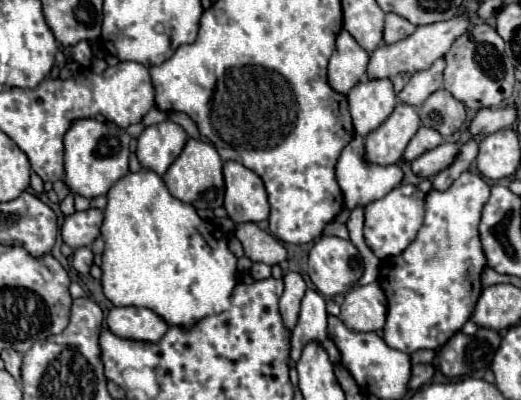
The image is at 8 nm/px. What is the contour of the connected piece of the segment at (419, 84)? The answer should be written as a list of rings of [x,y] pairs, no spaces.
[[[439,58],[427,70],[419,70],[411,74],[411,80],[399,92],[399,98],[419,108],[427,100],[427,96],[431,96],[435,90],[443,86],[443,68],[445,68],[445,60]]]

